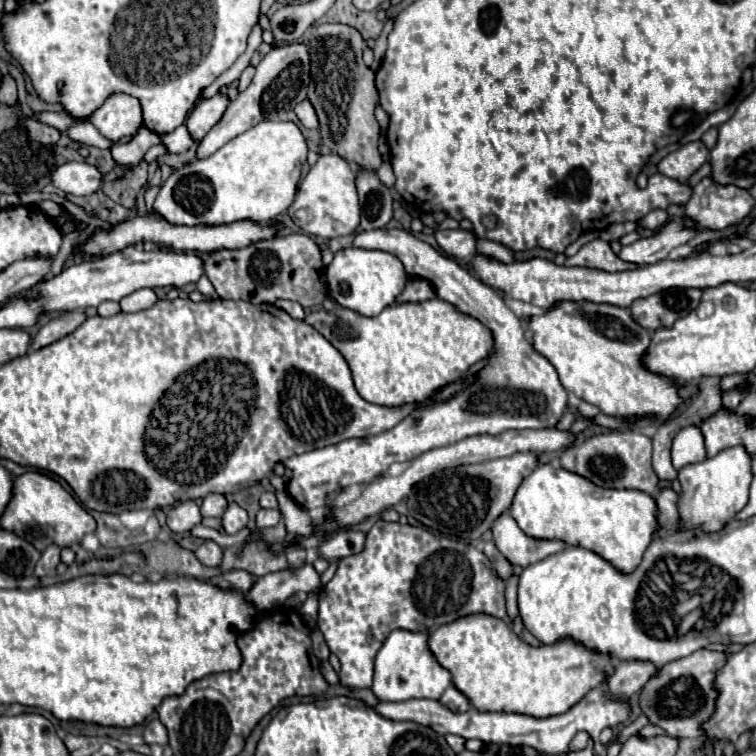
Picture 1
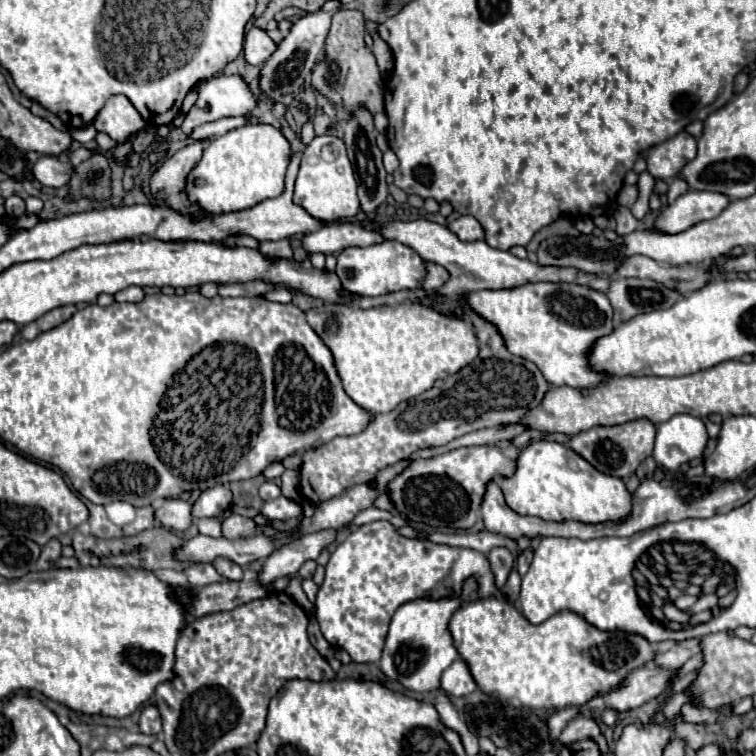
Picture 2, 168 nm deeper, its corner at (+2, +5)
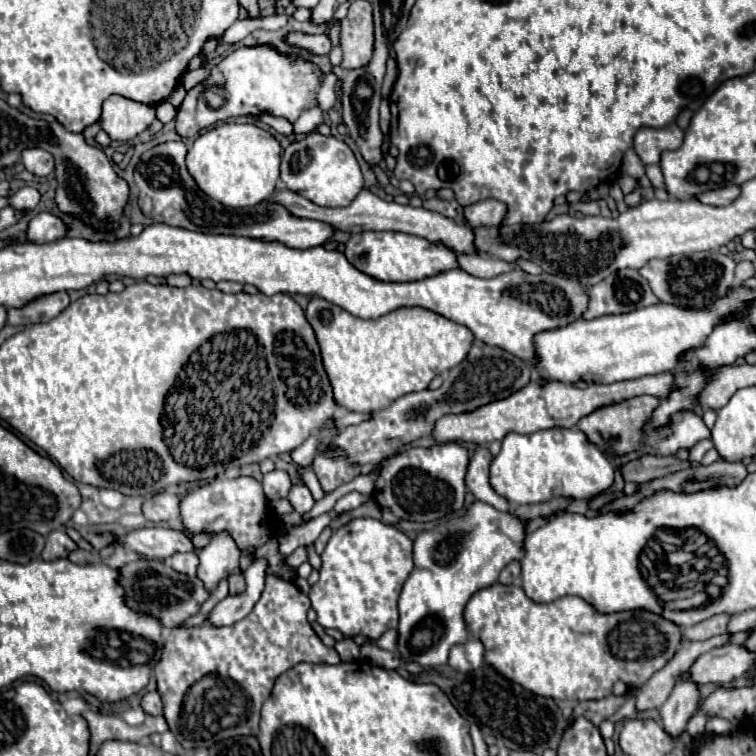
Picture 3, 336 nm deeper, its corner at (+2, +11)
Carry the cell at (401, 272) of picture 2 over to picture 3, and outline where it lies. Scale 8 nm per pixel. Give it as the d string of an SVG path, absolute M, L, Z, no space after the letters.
M397 231L355 233L345 243L345 257L355 269L361 269L361 273L379 281L395 281L395 283L419 281L457 267L457 255L447 247L443 245L439 247L435 243L429 243L423 237L397 233Z

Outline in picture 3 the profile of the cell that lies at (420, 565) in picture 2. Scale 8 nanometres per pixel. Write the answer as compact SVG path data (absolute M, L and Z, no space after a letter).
M353 519L331 535L321 559L321 577L309 591L311 607L317 611L319 625L325 629L337 629L347 637L363 635L371 641L377 641L385 631L397 627L397 599L405 579L413 571L413 541L403 531L377 519Z

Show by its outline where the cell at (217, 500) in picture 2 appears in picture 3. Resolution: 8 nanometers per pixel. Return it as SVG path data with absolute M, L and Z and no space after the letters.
M253 477L215 479L181 499L181 519L189 533L229 531L241 551L247 551L249 547L257 547L255 557L265 557L269 561L267 573L273 573L273 575L289 581L295 577L295 573L281 561L281 555L277 551L277 541L269 533L269 529L263 525L267 515L269 515L267 497L261 489L261 483L255 481Z

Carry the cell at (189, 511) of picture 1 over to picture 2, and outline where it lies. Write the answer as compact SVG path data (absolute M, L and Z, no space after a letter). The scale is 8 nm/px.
M165 499L163 505L155 511L155 519L173 531L185 531L193 523L191 505L183 499Z

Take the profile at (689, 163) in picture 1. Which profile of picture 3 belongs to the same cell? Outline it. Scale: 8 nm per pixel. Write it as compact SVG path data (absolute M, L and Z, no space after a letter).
M673 123L663 129L639 129L635 135L633 149L645 165L659 165L661 153L665 149L679 149L685 133Z

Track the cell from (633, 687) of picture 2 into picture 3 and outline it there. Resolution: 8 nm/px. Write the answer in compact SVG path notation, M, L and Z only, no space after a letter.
M723 645L699 655L681 677L687 675L689 681L697 681L697 685L727 685L733 679L745 675L753 665L753 659L755 655L745 651L741 645Z

